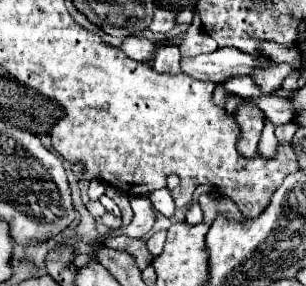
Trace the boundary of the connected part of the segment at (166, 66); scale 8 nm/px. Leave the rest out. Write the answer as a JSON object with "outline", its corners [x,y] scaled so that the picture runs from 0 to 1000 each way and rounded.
{"outline":[[[516,157],[497,234],[523,255],[588,255],[588,171],[575,157]]]}

